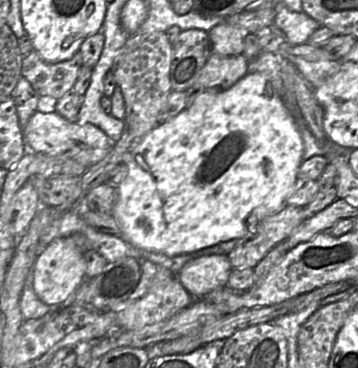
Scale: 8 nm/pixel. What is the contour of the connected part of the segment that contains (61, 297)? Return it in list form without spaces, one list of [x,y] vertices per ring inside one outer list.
[[[70,237],[56,238],[37,256],[33,265],[33,289],[52,308],[61,307],[86,279],[85,261]]]

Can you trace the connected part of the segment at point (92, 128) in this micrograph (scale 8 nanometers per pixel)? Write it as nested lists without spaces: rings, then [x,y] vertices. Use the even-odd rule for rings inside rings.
[[[35,111],[23,129],[23,136],[29,151],[36,154],[72,157],[86,167],[103,160],[113,143],[99,127],[90,123],[79,125],[67,121],[56,112]]]

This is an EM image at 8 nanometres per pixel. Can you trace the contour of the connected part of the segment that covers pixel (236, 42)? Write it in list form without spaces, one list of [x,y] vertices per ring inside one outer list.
[[[222,22],[208,31],[212,53],[221,56],[235,56],[244,53],[248,31]]]

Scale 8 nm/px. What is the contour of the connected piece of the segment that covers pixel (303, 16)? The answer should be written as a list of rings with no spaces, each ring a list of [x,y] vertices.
[[[281,2],[277,5],[274,26],[285,34],[289,44],[300,45],[321,25],[306,13],[292,11]]]

